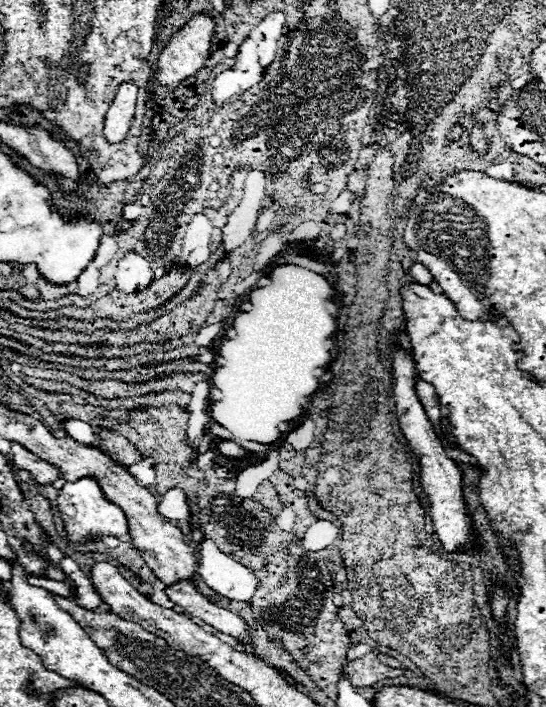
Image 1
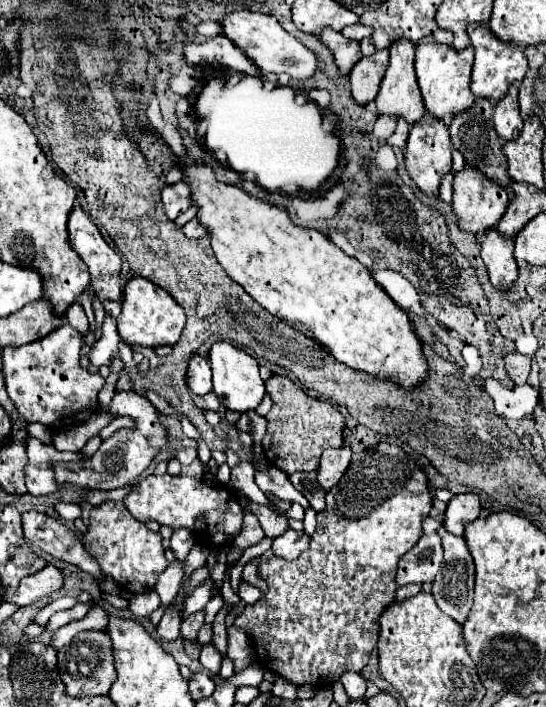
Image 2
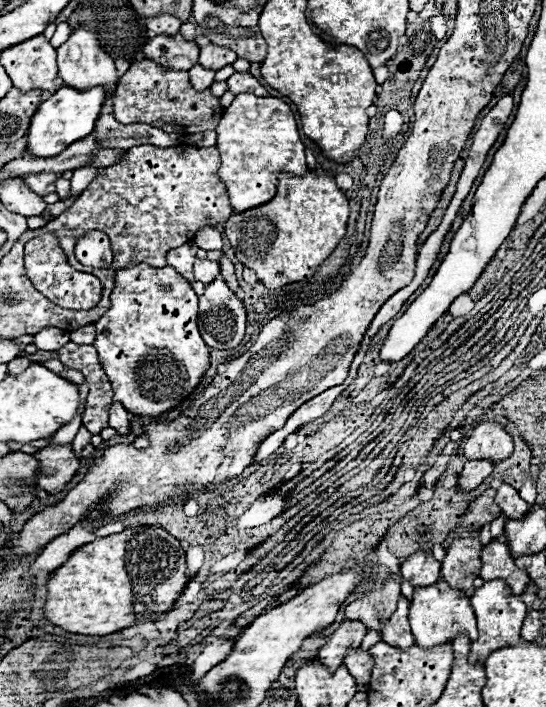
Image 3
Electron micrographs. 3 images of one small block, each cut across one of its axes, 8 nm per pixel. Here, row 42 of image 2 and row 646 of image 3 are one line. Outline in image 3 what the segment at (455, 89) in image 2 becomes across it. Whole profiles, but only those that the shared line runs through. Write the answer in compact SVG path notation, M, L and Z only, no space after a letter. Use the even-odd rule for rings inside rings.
M442 580L436 582L434 586L414 590L414 600L408 618L410 618L414 640L420 648L436 648L438 644L450 644L454 638L458 638L458 634L466 634L470 642L478 638L476 616L470 608L470 598L464 592L450 588Z

